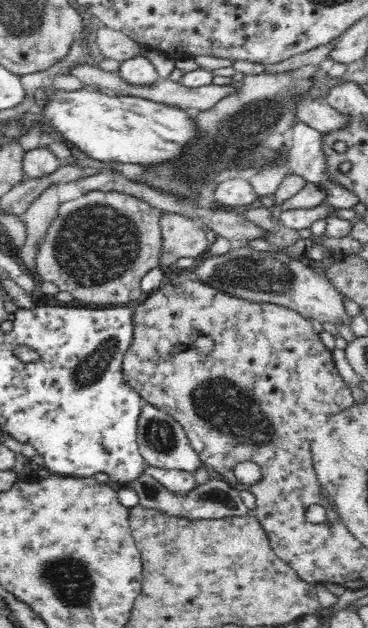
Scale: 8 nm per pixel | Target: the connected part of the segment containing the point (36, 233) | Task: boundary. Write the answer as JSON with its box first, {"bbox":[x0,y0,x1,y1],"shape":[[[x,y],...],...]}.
{"bbox":[18,183,60,268],"shape":[[[50,183],[46,189],[29,205],[24,215],[18,218],[26,228],[26,237],[19,246],[19,256],[28,268],[34,268],[35,257],[38,255],[48,228],[58,217],[60,195],[58,183]]]}

